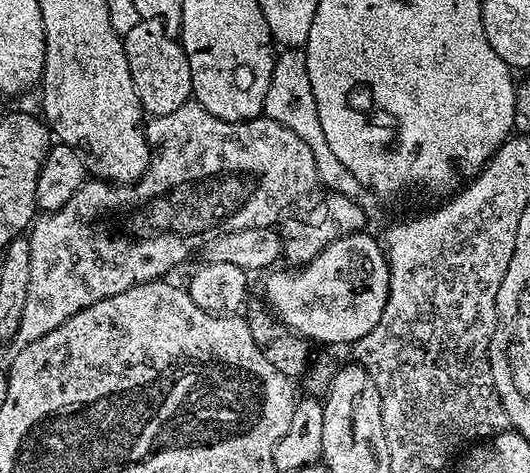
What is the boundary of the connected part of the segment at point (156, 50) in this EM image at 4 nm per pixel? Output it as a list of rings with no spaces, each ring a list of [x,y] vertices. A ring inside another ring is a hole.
[[[140,21],[138,27],[123,34],[126,63],[130,63],[130,79],[134,79],[134,91],[140,100],[140,108],[149,118],[170,115],[170,111],[178,111],[186,102],[193,100],[192,80],[190,79],[190,63],[179,40],[170,35],[157,21]]]

